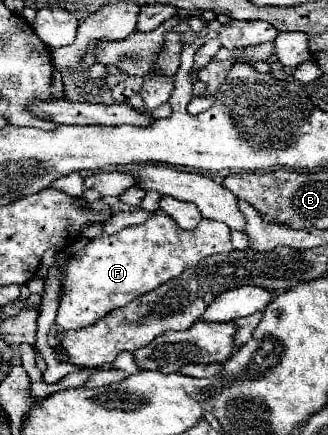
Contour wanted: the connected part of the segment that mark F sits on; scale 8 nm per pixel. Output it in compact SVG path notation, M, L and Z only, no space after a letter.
M163 210L137 226L123 228L115 236L93 238L81 252L77 252L65 266L65 280L61 288L61 308L57 326L63 330L79 330L105 318L111 310L127 306L131 300L155 290L157 286L177 278L183 270L199 264L201 258L229 252L229 228L223 222L203 218L195 230L179 228Z

